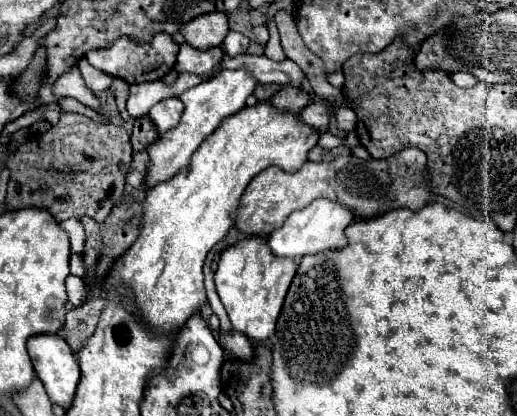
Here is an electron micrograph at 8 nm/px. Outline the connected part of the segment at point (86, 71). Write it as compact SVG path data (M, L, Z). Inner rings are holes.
M83 57L78 62L78 68L86 85L93 91L93 93L109 89L114 80L113 76L110 76L91 66L86 57Z

